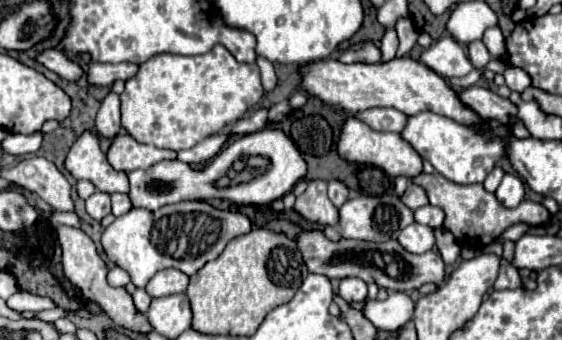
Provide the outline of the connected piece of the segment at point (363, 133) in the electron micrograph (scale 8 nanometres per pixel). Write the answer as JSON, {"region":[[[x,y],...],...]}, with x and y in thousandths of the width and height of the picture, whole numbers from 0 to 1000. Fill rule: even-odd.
{"region":[[[617,344],[607,391],[603,391],[603,421],[600,421],[600,450],[625,479],[649,479],[649,485],[664,485],[681,497],[689,515],[706,521],[706,515],[721,515],[721,521],[738,521],[753,503],[749,485],[749,462],[746,450],[714,403],[714,391],[681,391],[681,385],[667,385],[660,379],[653,362],[646,362],[635,344]]]}

